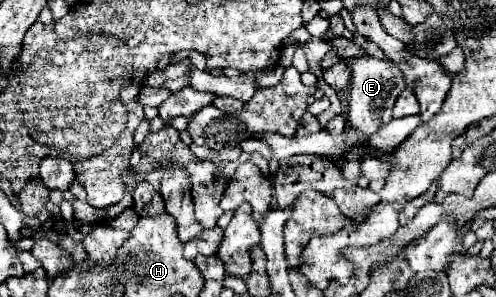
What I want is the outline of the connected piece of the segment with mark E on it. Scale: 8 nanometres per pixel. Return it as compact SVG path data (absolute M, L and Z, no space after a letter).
M348 57L344 59L346 67L350 69L350 87L348 87L348 121L352 127L360 129L364 137L374 135L382 123L388 123L392 119L392 107L396 103L396 97L400 91L406 89L404 75L398 67L398 63L390 59L370 59L370 57Z

